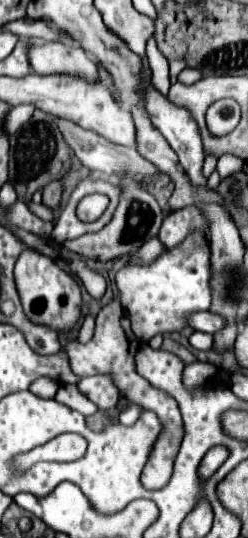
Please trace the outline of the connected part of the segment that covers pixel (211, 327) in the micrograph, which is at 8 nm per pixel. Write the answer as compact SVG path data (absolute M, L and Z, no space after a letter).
M195 312L195 316L191 316L191 324L189 326L193 330L213 334L223 326L223 318L217 316L217 314L211 314L211 312Z

